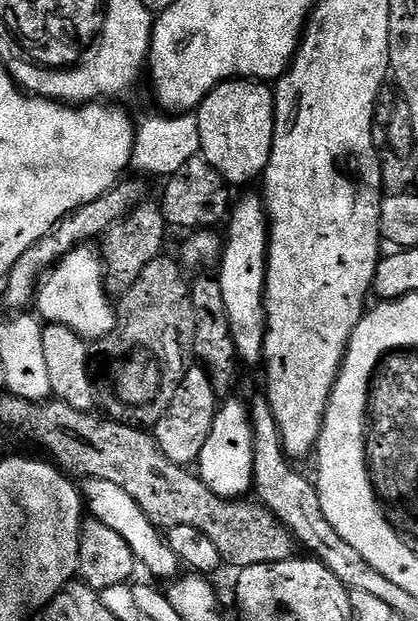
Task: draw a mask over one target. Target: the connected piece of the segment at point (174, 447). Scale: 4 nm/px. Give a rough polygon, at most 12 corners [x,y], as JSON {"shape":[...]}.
{"shape":[[202,364],[154,426],[166,459],[199,462],[218,398]]}

